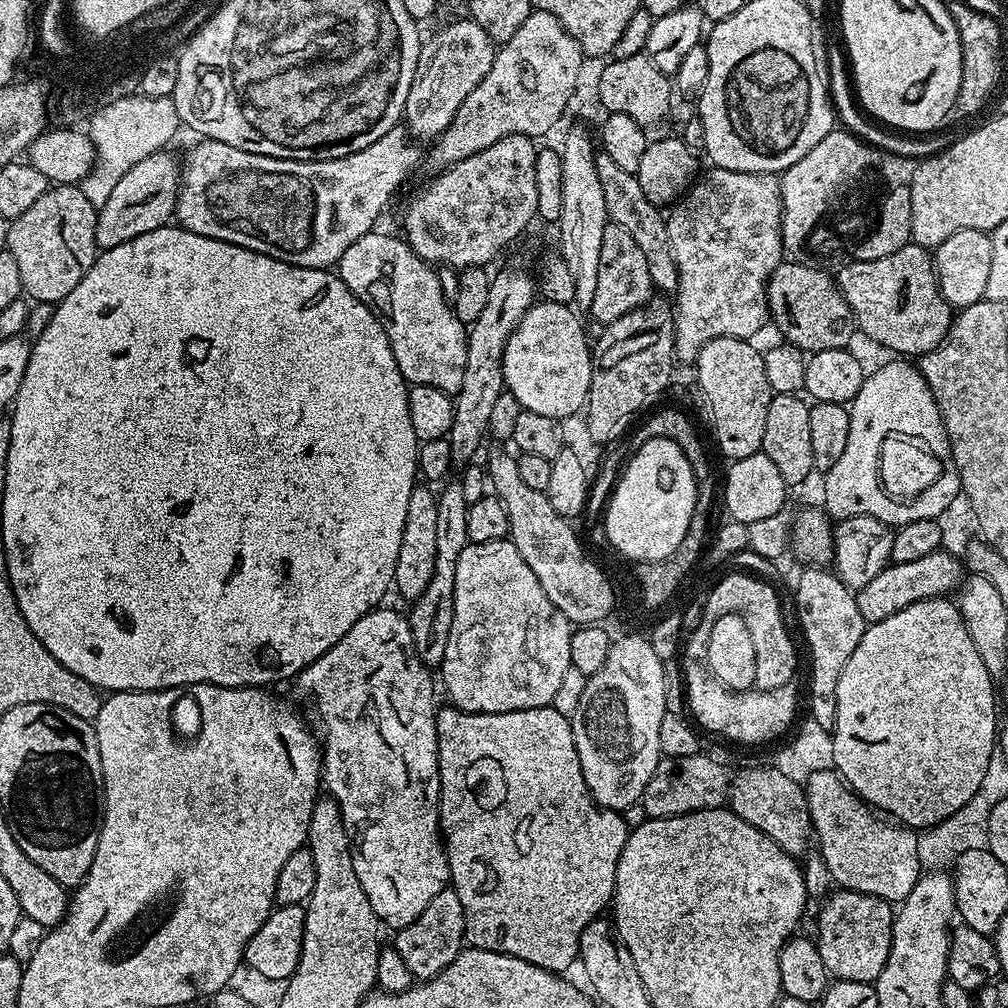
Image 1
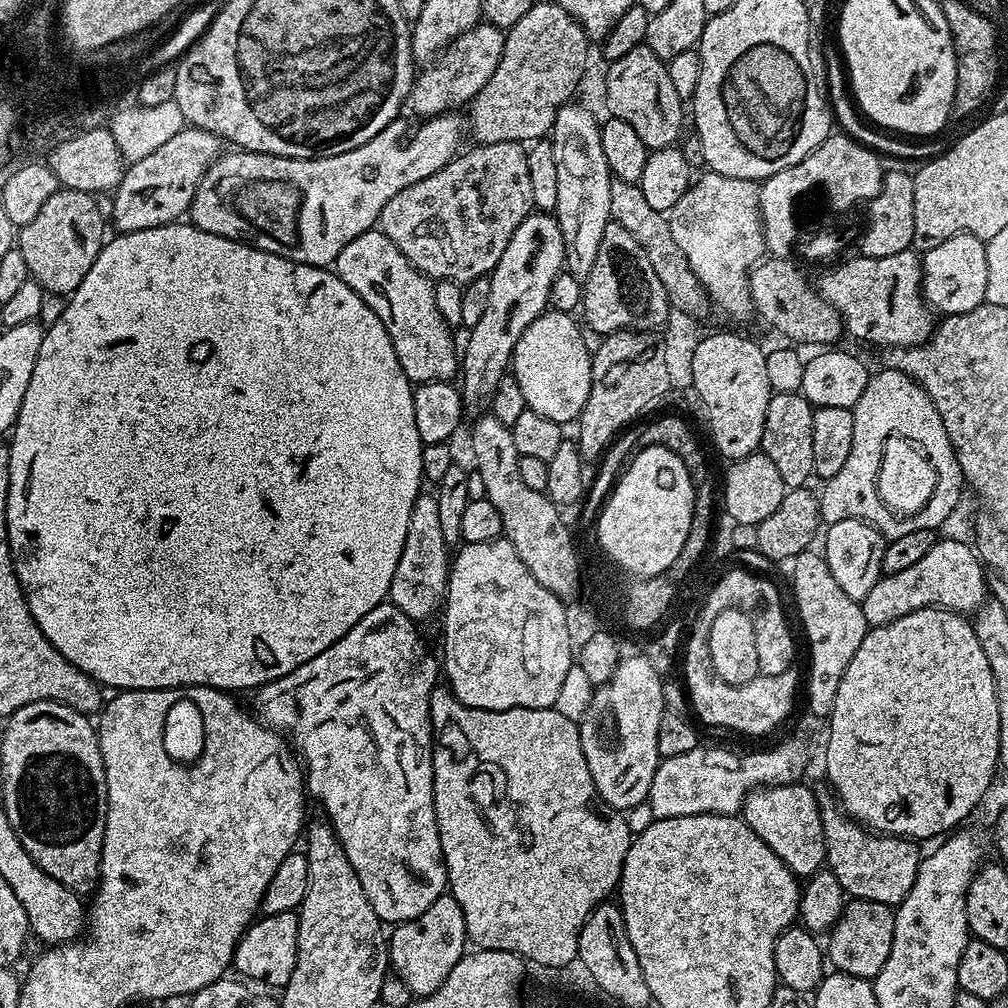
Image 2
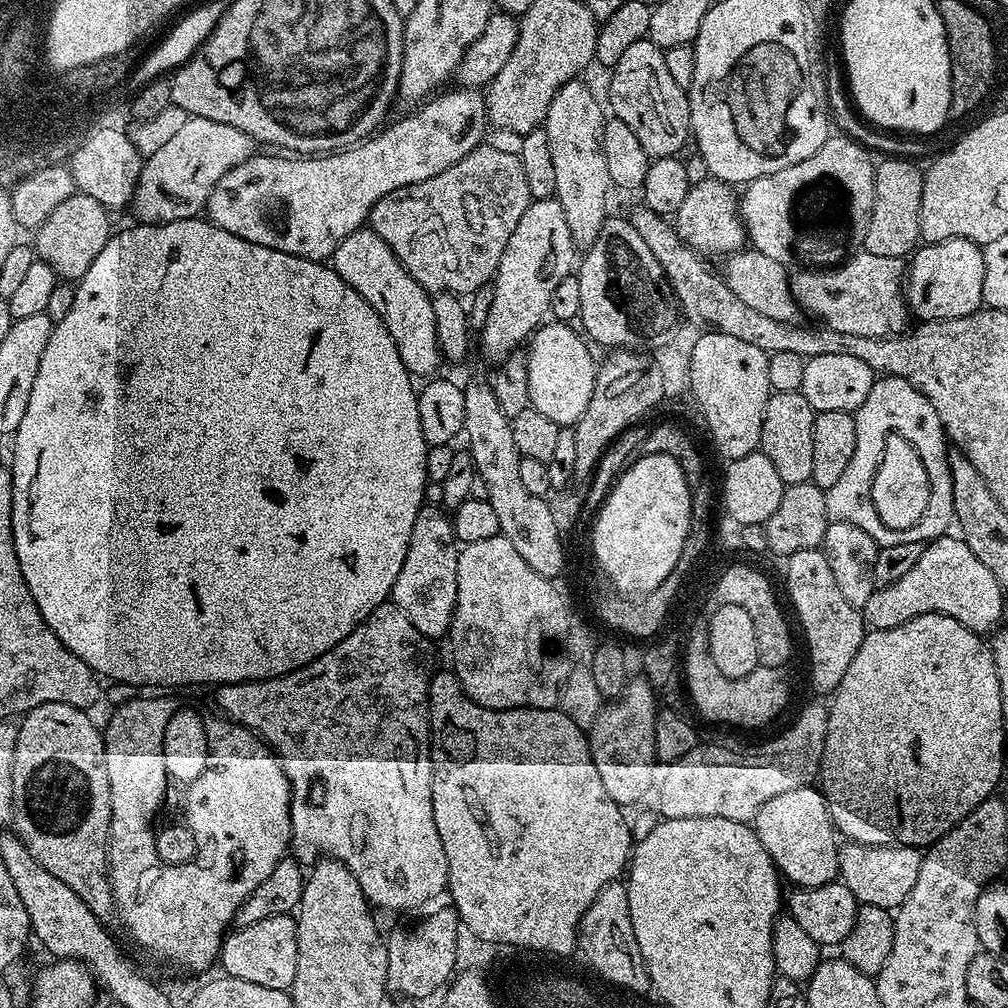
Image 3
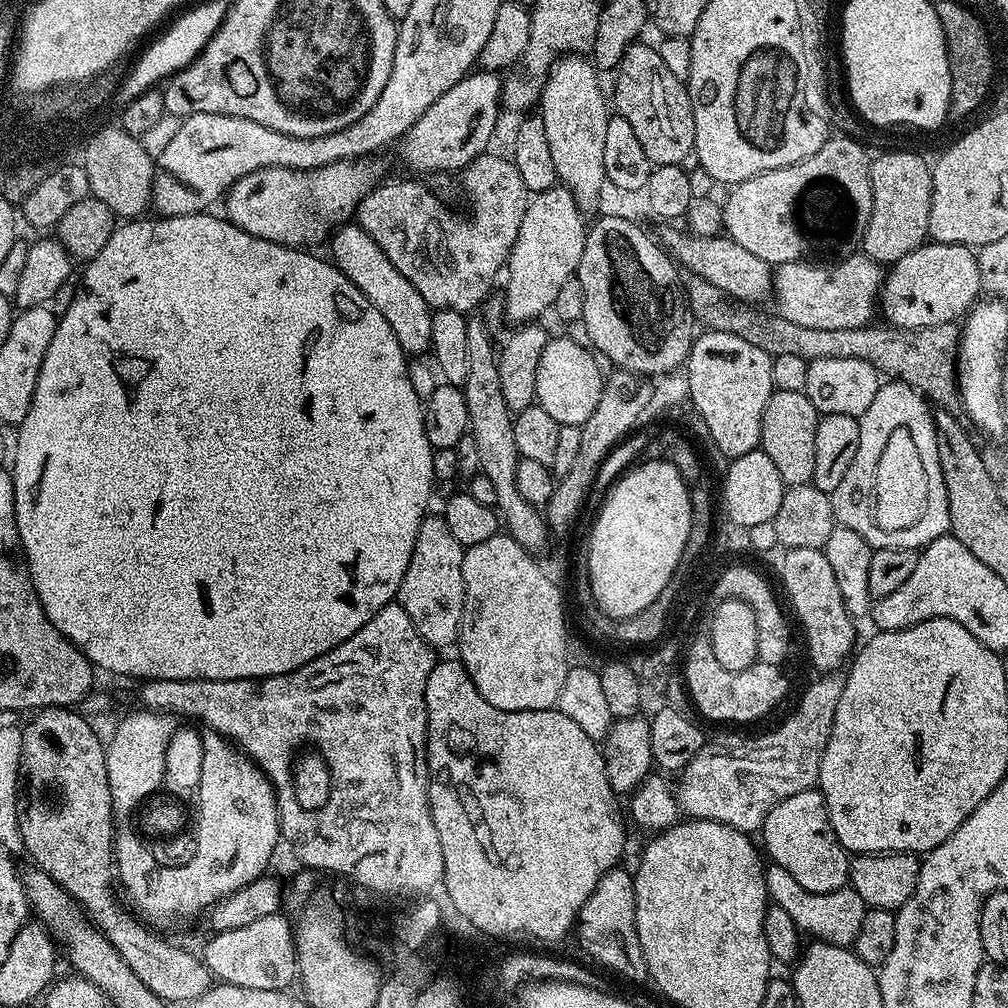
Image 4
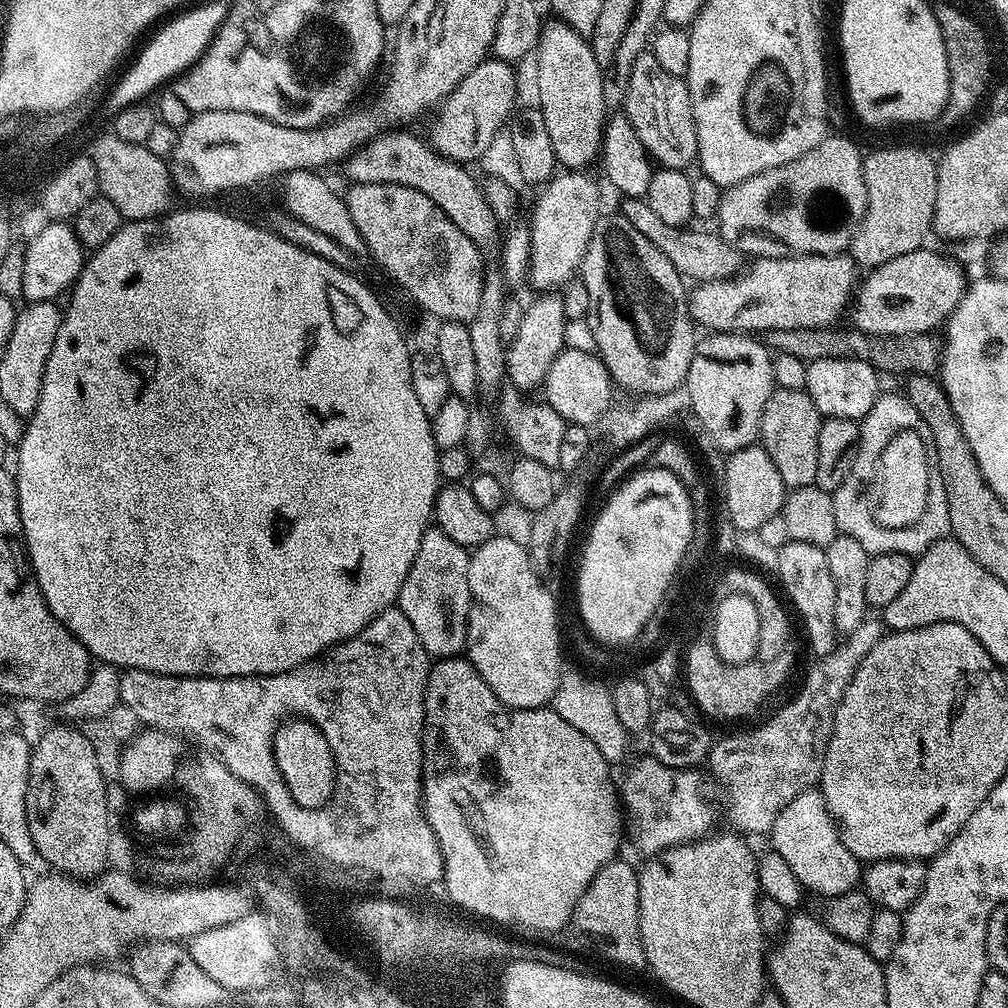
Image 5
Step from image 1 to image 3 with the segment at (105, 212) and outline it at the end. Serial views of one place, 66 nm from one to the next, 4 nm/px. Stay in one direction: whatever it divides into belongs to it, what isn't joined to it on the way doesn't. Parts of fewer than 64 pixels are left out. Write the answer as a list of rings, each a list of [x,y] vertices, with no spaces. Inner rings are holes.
[[[201,116],[188,119],[186,126],[181,126],[170,142],[154,150],[140,165],[140,177],[132,195],[131,211],[136,211],[141,224],[165,224],[175,220],[190,220],[199,217],[208,207],[208,199],[214,186],[234,166],[246,162],[254,155],[254,141],[251,136],[234,126],[226,126],[226,122],[210,122]]]

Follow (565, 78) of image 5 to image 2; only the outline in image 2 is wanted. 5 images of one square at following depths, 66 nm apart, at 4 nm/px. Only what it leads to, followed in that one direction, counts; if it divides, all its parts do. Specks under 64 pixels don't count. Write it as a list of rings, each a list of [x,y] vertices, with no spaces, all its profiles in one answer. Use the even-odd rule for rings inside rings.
[[[577,102],[563,104],[556,112],[550,133],[554,154],[554,170],[558,174],[558,202],[555,217],[562,230],[566,271],[581,282],[588,279],[602,234],[612,220],[610,214],[610,186],[613,174],[608,169],[602,150],[600,124]]]

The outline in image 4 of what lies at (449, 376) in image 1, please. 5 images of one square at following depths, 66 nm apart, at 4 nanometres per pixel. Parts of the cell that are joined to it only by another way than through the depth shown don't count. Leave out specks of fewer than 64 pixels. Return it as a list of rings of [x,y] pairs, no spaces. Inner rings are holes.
[[[341,223],[331,233],[331,244],[331,259],[336,267],[350,278],[350,282],[354,282],[354,286],[358,286],[358,290],[362,290],[364,297],[380,311],[382,318],[390,322],[402,350],[412,358],[419,352],[427,353],[432,347],[430,322],[433,309],[428,307],[426,298],[422,298],[422,294],[418,294],[418,290],[410,286],[410,278],[402,275],[394,266],[394,262],[390,262],[386,254],[382,254],[378,242],[374,242],[374,238],[370,238],[370,234],[366,234],[366,230],[362,230],[359,223]]]

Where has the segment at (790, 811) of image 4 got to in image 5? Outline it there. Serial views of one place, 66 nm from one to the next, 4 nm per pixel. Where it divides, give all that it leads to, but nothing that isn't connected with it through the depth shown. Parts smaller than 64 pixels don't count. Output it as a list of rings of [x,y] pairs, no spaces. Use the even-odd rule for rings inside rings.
[[[809,790],[798,794],[778,814],[770,833],[771,851],[782,854],[782,859],[794,870],[800,887],[809,893],[817,892],[823,898],[841,896],[853,891],[862,880],[861,861],[846,850],[840,837],[840,829],[832,821],[830,810],[819,790]]]

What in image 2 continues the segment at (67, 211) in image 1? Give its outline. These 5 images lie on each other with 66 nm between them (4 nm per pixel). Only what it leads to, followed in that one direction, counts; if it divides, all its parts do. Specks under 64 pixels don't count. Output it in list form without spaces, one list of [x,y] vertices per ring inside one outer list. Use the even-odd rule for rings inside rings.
[[[61,187],[46,198],[46,206],[38,210],[38,218],[19,229],[18,247],[22,258],[26,258],[29,277],[37,280],[45,293],[57,292],[61,298],[67,297],[82,282],[82,278],[86,278],[86,270],[94,266],[94,258],[98,258],[100,249],[106,243],[106,216],[100,213],[96,200],[91,192]]]

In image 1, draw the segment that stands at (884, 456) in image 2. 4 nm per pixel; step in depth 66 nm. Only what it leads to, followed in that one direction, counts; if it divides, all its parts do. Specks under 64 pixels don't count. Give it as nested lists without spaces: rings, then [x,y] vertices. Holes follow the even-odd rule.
[[[888,358],[888,359],[892,359],[892,360],[888,360],[888,361],[886,361],[886,362],[885,362],[885,364],[884,364],[884,365],[882,365],[882,366],[881,366],[881,368],[876,368],[876,369],[874,369],[874,370],[873,370],[873,372],[872,372],[872,369],[871,369],[871,371],[869,371],[869,372],[868,372],[868,373],[867,373],[867,375],[865,375],[865,378],[864,378],[864,381],[863,381],[863,382],[862,382],[862,386],[861,386],[861,387],[860,387],[860,389],[859,389],[859,390],[858,390],[858,394],[857,394],[857,395],[856,395],[856,396],[855,396],[855,398],[854,398],[854,399],[853,399],[853,400],[852,400],[852,403],[851,403],[851,405],[850,405],[850,407],[849,407],[849,408],[848,408],[848,413],[849,413],[849,414],[850,414],[850,434],[849,434],[849,436],[847,436],[847,437],[846,437],[846,451],[844,451],[844,453],[843,453],[843,454],[842,454],[842,455],[841,455],[841,457],[839,457],[839,458],[838,458],[838,462],[834,462],[834,466],[830,466],[830,470],[829,470],[829,471],[828,471],[828,472],[825,472],[825,473],[823,473],[823,476],[822,476],[822,480],[824,480],[824,503],[822,503],[822,508],[823,508],[823,510],[824,510],[824,512],[826,512],[826,513],[827,513],[827,514],[828,514],[828,516],[829,516],[829,517],[831,517],[831,519],[832,519],[832,520],[833,520],[833,521],[836,521],[836,522],[839,522],[839,521],[842,521],[842,520],[845,520],[845,519],[846,519],[846,518],[854,518],[854,517],[855,517],[855,516],[869,516],[869,517],[870,517],[870,518],[878,518],[878,519],[879,519],[879,520],[881,520],[881,521],[882,521],[882,522],[886,522],[886,523],[887,523],[887,524],[890,524],[890,525],[893,525],[893,526],[899,526],[899,525],[901,525],[901,524],[909,524],[909,523],[910,523],[910,522],[918,522],[918,521],[919,521],[919,520],[934,520],[934,519],[937,519],[937,516],[939,516],[939,515],[940,515],[940,514],[942,514],[942,510],[944,510],[944,509],[945,509],[945,508],[946,508],[946,506],[948,506],[948,505],[949,505],[949,503],[950,503],[950,502],[951,502],[951,501],[953,501],[953,499],[954,499],[954,496],[955,496],[955,495],[956,495],[956,494],[958,494],[958,493],[959,493],[959,492],[960,492],[960,491],[961,491],[961,490],[962,490],[962,489],[961,489],[961,487],[960,487],[960,475],[959,475],[959,474],[958,474],[958,470],[957,470],[957,469],[956,469],[956,466],[955,466],[955,464],[953,464],[953,463],[951,463],[951,462],[948,462],[948,461],[951,461],[951,459],[952,459],[952,449],[951,449],[951,448],[949,448],[949,447],[947,447],[947,446],[944,446],[944,447],[941,447],[941,448],[942,448],[942,450],[941,450],[941,452],[928,452],[928,453],[926,453],[926,454],[925,454],[925,456],[924,456],[924,461],[920,461],[920,460],[912,460],[912,461],[908,461],[908,459],[910,459],[910,458],[911,458],[911,456],[912,456],[912,452],[911,452],[911,450],[910,450],[910,449],[908,449],[908,448],[888,448],[888,447],[890,447],[890,446],[891,446],[891,444],[892,444],[892,440],[940,440],[940,442],[944,442],[944,441],[947,441],[947,438],[948,438],[948,435],[947,435],[947,434],[946,434],[946,430],[945,430],[945,429],[944,429],[944,420],[943,420],[943,419],[942,419],[942,417],[940,417],[940,411],[939,411],[939,410],[938,410],[938,406],[937,406],[937,405],[936,405],[936,403],[935,403],[935,402],[934,402],[934,394],[930,394],[930,386],[926,386],[926,378],[922,378],[922,374],[921,374],[921,373],[920,373],[920,369],[919,369],[919,367],[917,367],[917,365],[916,365],[916,364],[915,364],[915,363],[913,363],[913,361],[912,361],[912,360],[911,360],[911,359],[908,359],[908,358]],[[920,471],[924,471],[924,476],[925,476],[925,478],[926,478],[926,479],[928,479],[928,480],[929,480],[929,482],[930,482],[930,483],[932,483],[932,484],[904,484],[904,485],[902,485],[902,486],[901,486],[901,488],[900,488],[900,480],[916,480],[916,479],[918,479],[918,478],[919,478],[919,476],[920,476]]]

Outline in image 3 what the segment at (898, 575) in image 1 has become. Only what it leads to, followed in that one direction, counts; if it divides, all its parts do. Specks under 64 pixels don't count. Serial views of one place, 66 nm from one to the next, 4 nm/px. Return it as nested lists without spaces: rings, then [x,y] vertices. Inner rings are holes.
[[[945,534],[936,537],[935,540],[924,544],[922,558],[918,558],[915,564],[903,578],[898,578],[898,582],[890,582],[890,586],[881,588],[873,587],[870,599],[862,610],[865,625],[872,630],[894,630],[894,626],[902,626],[922,614],[946,614],[962,626],[966,626],[971,632],[977,634],[991,633],[993,629],[1001,623],[1003,610],[1006,607],[1006,593],[998,586],[998,578],[990,574],[990,570],[966,546],[964,539],[959,535]]]

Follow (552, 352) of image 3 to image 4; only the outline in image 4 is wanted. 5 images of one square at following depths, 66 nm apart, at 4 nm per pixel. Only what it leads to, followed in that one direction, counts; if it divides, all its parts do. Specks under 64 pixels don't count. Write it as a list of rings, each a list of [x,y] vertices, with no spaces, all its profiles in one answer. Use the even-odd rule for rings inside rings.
[[[567,334],[549,339],[546,350],[542,350],[542,362],[538,362],[536,404],[562,424],[584,424],[602,398],[605,373],[600,373],[601,361],[587,347],[574,342]]]

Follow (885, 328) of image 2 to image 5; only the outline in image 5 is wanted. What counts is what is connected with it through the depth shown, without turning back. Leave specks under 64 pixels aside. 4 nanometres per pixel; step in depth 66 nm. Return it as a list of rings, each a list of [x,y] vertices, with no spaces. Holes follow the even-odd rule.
[[[848,254],[756,258],[749,264],[727,280],[706,280],[691,289],[690,311],[701,329],[708,328],[704,330],[709,333],[767,334],[795,328],[830,328],[843,312],[845,315],[858,287],[858,265]]]

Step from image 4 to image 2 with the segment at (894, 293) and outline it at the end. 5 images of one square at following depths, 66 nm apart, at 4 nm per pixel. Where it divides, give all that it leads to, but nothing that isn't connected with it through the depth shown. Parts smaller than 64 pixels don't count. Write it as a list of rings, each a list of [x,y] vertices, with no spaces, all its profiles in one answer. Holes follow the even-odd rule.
[[[954,234],[946,242],[927,249],[922,256],[924,282],[922,291],[929,308],[944,316],[966,314],[986,301],[985,241],[974,234]],[[940,311],[940,312],[939,312]]]

